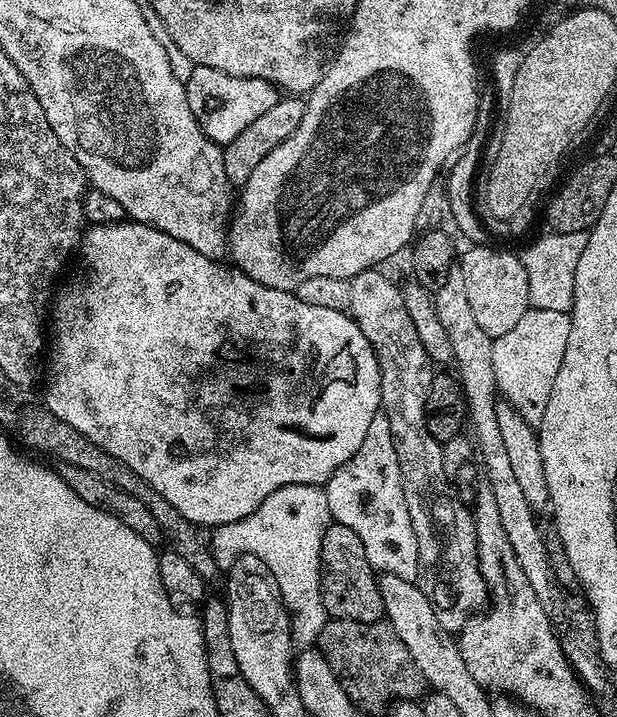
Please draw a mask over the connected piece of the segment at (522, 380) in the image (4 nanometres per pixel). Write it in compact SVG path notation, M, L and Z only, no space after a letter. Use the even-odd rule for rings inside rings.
M529 307L528 312L522 314L522 318L518 318L518 323L508 333L493 339L494 378L499 395L510 406L514 406L514 410L518 410L518 414L522 414L524 420L529 422L539 421L540 413L546 410L548 388L554 386L556 366L562 362L562 354L564 353L564 340L570 338L571 321L571 315L562 310L538 310Z

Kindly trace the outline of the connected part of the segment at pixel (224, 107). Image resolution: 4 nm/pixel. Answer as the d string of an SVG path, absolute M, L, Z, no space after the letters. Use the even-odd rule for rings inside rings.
M195 65L184 89L190 102L190 110L198 122L198 126L216 144L229 144L254 118L266 114L270 106L281 100L281 93L276 85L262 78L238 78L226 74L222 70L214 70L210 66Z

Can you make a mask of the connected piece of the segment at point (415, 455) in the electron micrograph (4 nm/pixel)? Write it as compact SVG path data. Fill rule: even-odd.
M375 267L351 277L351 281L352 297L348 307L350 320L359 332L366 334L380 363L380 406L390 422L394 454L398 454L398 470L402 474L402 490L406 494L406 510L410 510L414 538L418 538L418 574L415 583L419 584L422 594L426 594L426 598L434 606L438 622L442 622L448 632L456 634L464 627L467 617L477 615L489 603L490 593L480 572L480 563L476 561L476 526L472 508L460 500L455 500L444 489L444 480L440 477L442 444L441 441L433 440L430 430L426 430L424 398L434 375L434 365L418 338L418 330L414 328L409 311L406 310L401 285L396 285L390 277L383 276Z

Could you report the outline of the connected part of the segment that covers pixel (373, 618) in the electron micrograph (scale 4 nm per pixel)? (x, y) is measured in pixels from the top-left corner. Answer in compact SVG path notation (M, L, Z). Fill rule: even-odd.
M332 522L326 534L322 534L320 593L328 615L333 620L378 622L385 619L378 573L366 558L366 546L362 546L358 534L354 534L350 526Z

